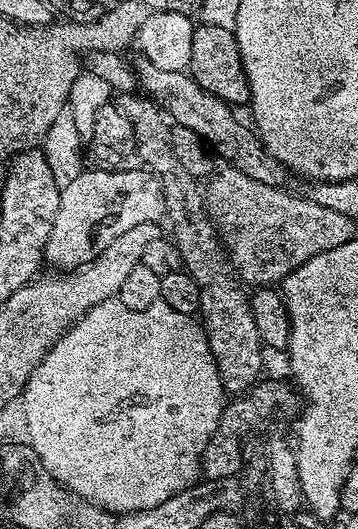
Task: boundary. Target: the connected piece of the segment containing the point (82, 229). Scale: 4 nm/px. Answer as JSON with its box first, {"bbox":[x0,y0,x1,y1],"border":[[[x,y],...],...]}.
{"bbox":[44,170,165,270],"border":[[[85,170],[60,189],[60,205],[44,247],[44,260],[56,270],[71,270],[96,260],[116,238],[143,224],[165,219],[164,190],[147,170],[102,172]]]}

